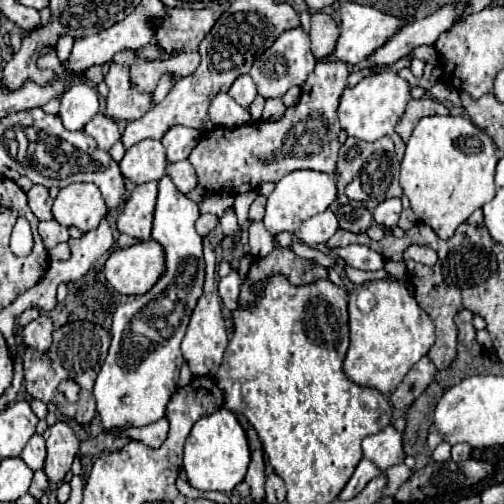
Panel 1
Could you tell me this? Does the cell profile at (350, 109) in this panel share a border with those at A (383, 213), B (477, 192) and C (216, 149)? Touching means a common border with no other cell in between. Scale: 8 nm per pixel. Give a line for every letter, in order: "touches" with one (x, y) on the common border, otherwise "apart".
A: apart
B: touches (404, 151)
C: touches (337, 108)

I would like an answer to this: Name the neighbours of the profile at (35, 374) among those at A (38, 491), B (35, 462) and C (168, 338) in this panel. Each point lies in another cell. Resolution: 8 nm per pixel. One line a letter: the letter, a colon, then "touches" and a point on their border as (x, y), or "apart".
A: apart
B: apart
C: touches (98, 370)

